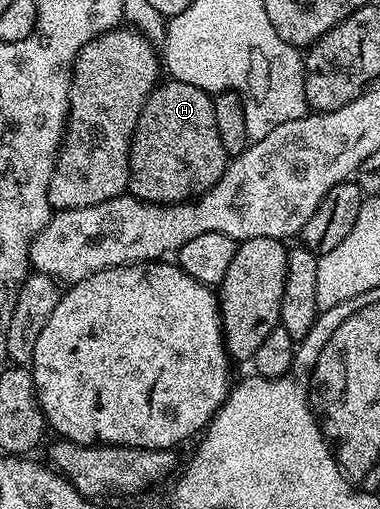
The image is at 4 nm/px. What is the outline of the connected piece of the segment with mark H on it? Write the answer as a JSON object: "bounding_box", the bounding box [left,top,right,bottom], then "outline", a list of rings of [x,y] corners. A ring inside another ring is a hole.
{"bounding_box":[128,78,227,204],"outline":[[[169,78],[145,99],[129,147],[128,191],[146,204],[180,204],[210,192],[227,163],[215,124],[214,97],[198,86]]]}

